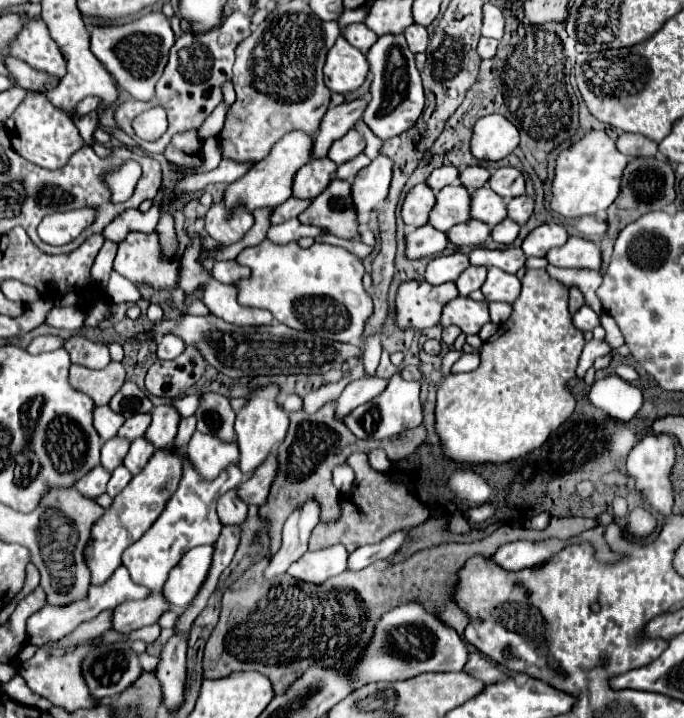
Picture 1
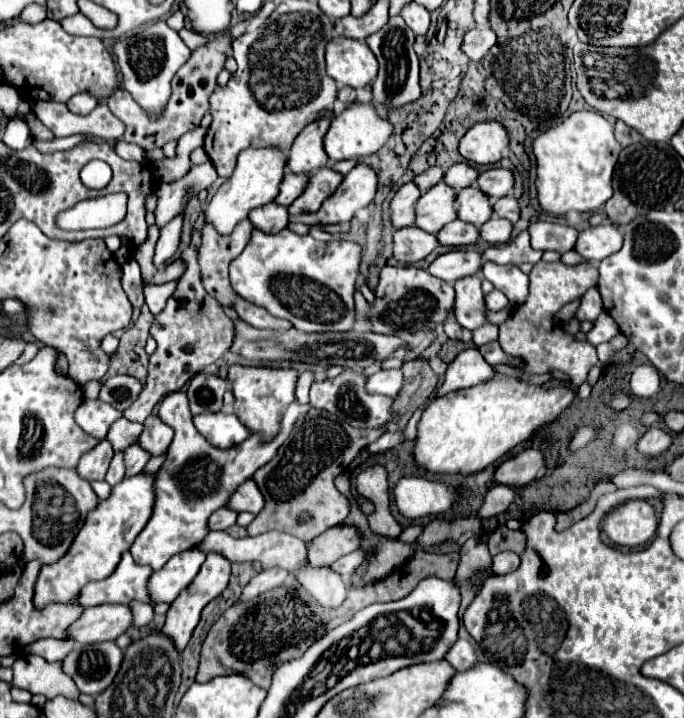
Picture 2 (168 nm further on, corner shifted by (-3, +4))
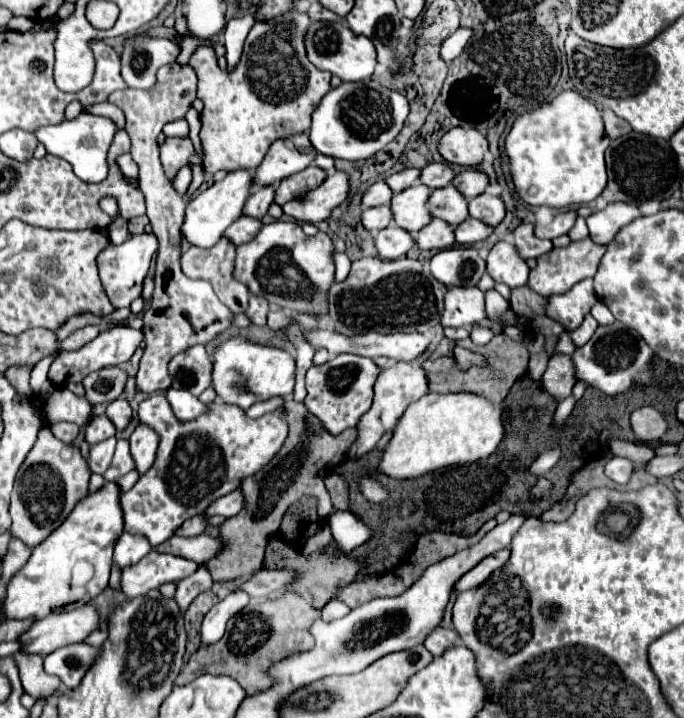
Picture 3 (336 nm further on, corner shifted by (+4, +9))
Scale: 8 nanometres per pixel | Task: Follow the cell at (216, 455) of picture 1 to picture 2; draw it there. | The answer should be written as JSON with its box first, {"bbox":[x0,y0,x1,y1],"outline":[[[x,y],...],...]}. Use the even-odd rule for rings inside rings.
{"bbox":[194,413,250,447],"outline":[[[200,413],[194,415],[194,427],[216,447],[232,447],[250,437],[250,429],[234,413]]]}

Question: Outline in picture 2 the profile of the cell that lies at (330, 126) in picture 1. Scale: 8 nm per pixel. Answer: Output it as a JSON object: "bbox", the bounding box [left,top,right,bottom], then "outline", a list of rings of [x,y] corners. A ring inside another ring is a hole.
{"bbox":[286,117,330,173],"outline":[[[322,117],[310,123],[308,127],[304,127],[304,131],[292,143],[292,149],[286,161],[286,169],[290,169],[292,173],[314,173],[326,167],[328,155],[322,147],[322,139],[324,139],[326,127],[330,127],[328,123],[330,119]]]}

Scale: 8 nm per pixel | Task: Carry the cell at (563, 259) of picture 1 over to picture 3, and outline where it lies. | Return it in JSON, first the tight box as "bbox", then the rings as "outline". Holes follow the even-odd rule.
{"bbox":[587,202,641,246],"outline":[[[615,202],[609,204],[605,210],[595,212],[587,218],[587,226],[589,226],[589,236],[593,242],[599,242],[601,246],[609,244],[613,240],[613,236],[631,220],[639,218],[641,212],[635,204],[623,204],[623,202]]]}

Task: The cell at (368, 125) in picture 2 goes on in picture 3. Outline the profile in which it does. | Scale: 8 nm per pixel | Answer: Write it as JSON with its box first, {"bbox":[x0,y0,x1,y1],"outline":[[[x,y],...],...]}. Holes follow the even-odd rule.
{"bbox":[309,80,409,162],"outline":[[[373,80],[343,82],[339,88],[333,88],[313,112],[309,140],[313,148],[325,156],[353,162],[365,160],[383,150],[399,134],[407,114],[409,104],[403,94],[389,90]]]}

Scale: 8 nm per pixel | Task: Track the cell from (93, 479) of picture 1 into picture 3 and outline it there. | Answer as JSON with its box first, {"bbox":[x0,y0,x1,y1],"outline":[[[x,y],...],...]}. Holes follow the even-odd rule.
{"bbox":[85,414,115,446],"outline":[[[99,414],[99,416],[95,416],[89,424],[87,424],[87,428],[85,428],[85,442],[89,444],[89,446],[95,446],[95,442],[101,442],[101,440],[107,440],[107,438],[111,438],[111,436],[115,436],[115,426],[107,420],[107,416],[105,414]]]}

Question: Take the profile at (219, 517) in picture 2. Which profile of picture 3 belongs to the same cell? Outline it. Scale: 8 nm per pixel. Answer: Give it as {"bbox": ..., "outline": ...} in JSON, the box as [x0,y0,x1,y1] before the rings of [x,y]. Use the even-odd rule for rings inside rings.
{"bbox":[177,514,207,536],"outline":[[[201,514],[201,516],[195,516],[195,518],[189,518],[187,522],[183,522],[183,526],[177,530],[179,536],[199,536],[203,534],[207,528],[207,516]]]}

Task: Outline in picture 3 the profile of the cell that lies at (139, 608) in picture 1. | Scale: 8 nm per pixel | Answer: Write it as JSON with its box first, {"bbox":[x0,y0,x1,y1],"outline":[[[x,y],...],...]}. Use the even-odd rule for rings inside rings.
{"bbox":[19,604,99,656],"outline":[[[91,604],[81,606],[79,610],[53,612],[47,618],[37,620],[31,630],[19,638],[21,650],[47,656],[67,644],[83,642],[99,628],[99,622],[99,610]]]}

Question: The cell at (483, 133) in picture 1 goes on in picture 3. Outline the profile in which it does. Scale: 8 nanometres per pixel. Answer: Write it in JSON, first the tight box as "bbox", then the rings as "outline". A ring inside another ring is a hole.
{"bbox":[439,126,489,166],"outline":[[[457,126],[457,128],[451,128],[441,138],[439,152],[451,164],[477,166],[483,160],[487,148],[489,148],[489,142],[485,134],[479,134],[479,130],[475,128]]]}

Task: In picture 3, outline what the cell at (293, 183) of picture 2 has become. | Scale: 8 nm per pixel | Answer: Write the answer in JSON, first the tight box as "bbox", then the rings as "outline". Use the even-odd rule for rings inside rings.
{"bbox":[243,186,275,218],"outline":[[[261,186],[257,188],[257,192],[253,192],[249,196],[249,200],[245,202],[243,214],[253,216],[253,218],[263,218],[267,214],[267,208],[271,206],[275,198],[275,186]]]}

